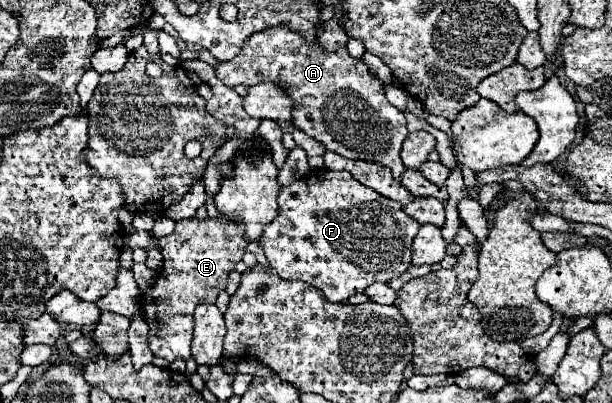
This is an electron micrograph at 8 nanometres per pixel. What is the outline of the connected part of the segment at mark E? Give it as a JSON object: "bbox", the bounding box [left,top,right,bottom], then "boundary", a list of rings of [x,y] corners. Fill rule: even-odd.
{"bbox":[140,215,246,361],"boundary":[[[218,215],[186,221],[178,221],[176,229],[160,239],[154,239],[158,245],[164,265],[158,269],[154,285],[150,291],[140,295],[142,317],[148,323],[148,345],[156,357],[166,361],[190,359],[190,341],[192,341],[192,313],[200,303],[216,303],[220,291],[226,289],[228,275],[234,271],[234,265],[242,259],[246,251],[246,237],[242,223],[236,223],[232,217]]]}

